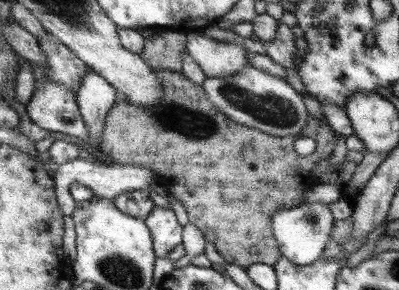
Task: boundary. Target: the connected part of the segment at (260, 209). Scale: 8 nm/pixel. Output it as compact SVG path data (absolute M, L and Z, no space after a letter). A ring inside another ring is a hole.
M154 69L154 72L162 84L161 99L155 102L153 107L143 109L129 105L125 97L117 96L103 121L98 150L109 156L114 165L153 170L159 179L159 185L182 202L188 222L194 224L203 234L205 242L214 244L216 252L225 262L239 265L244 269L253 263L272 266L281 255L273 236L273 214L279 209L288 209L301 204L302 192L311 184L317 183L317 180L311 177L311 170L321 158L327 158L327 154L331 154L337 136L333 138L323 114L320 114L319 120L307 116L307 123L299 135L283 137L271 136L257 129L235 124L207 100L202 85L195 84L181 72L161 69ZM299 136L315 142L315 149L311 154L300 156L295 153L293 143ZM247 146L251 162L257 162L249 168L247 164L243 164L247 160ZM277 174L287 174L287 178L283 176L281 180L277 180Z

